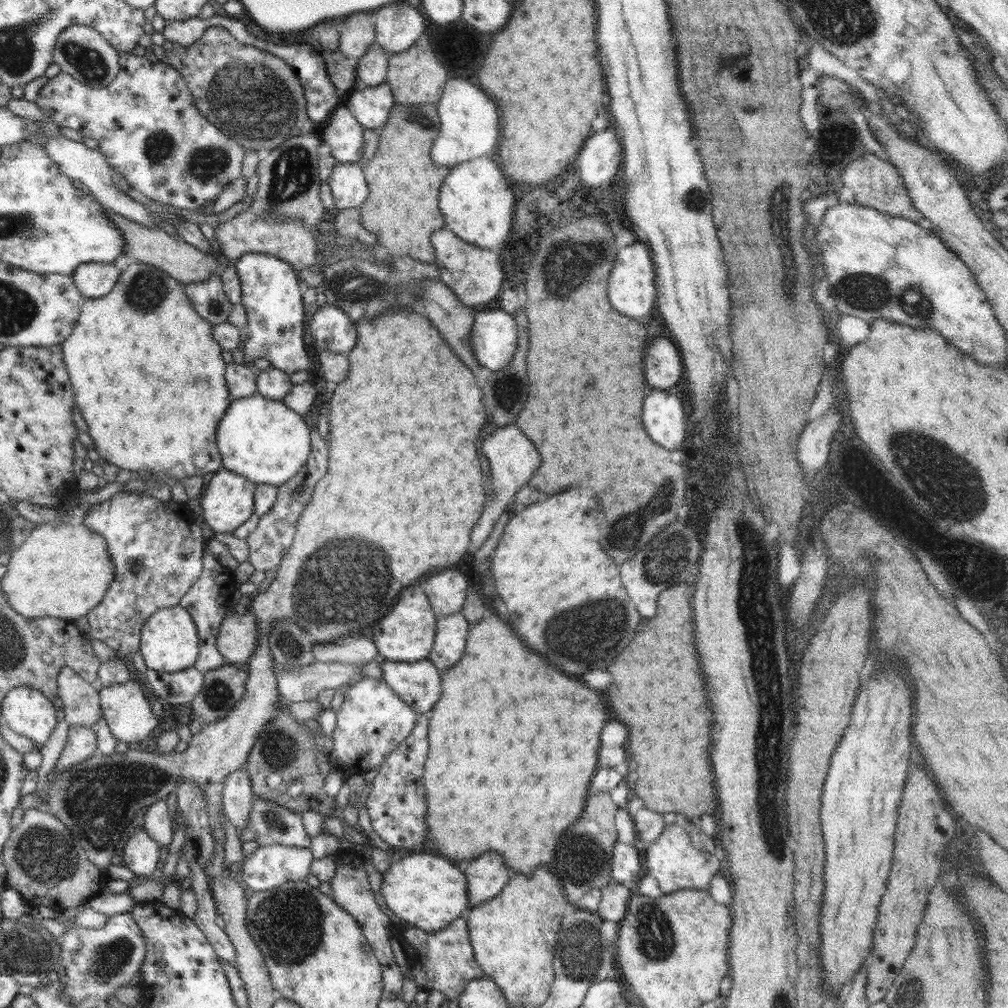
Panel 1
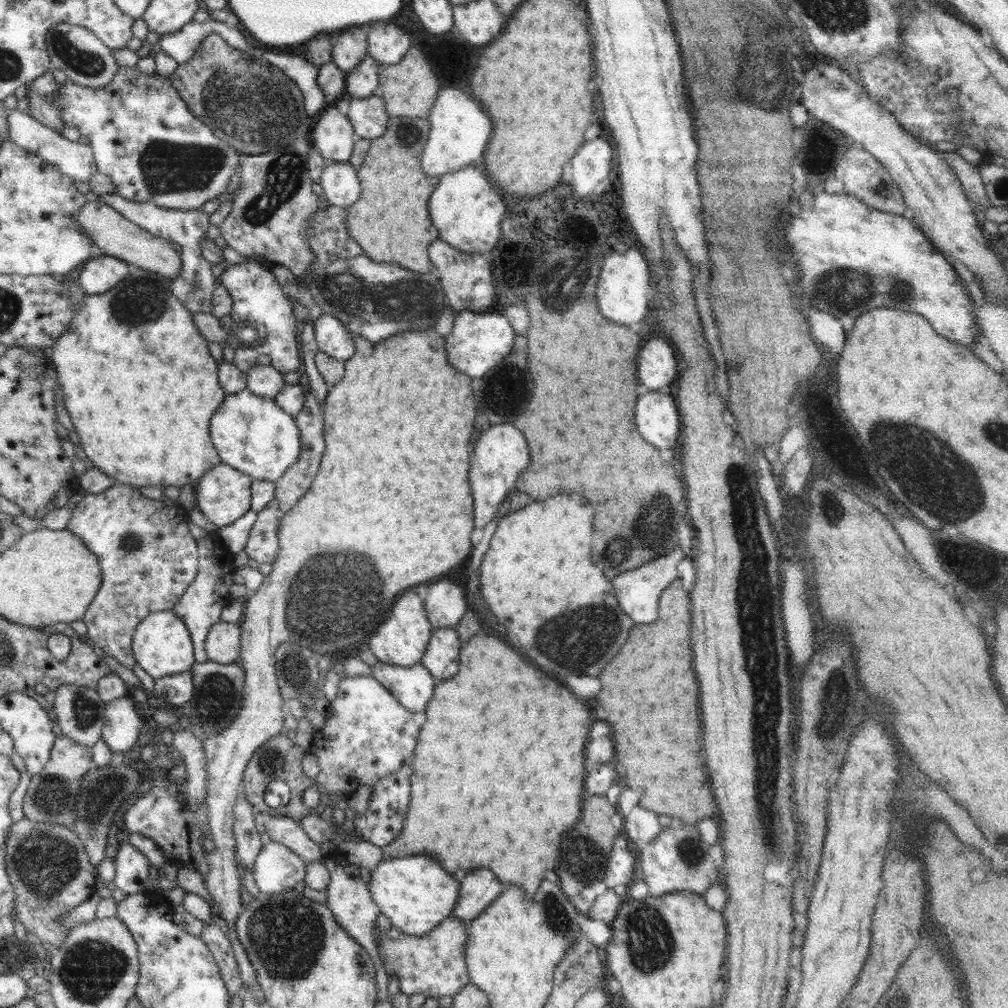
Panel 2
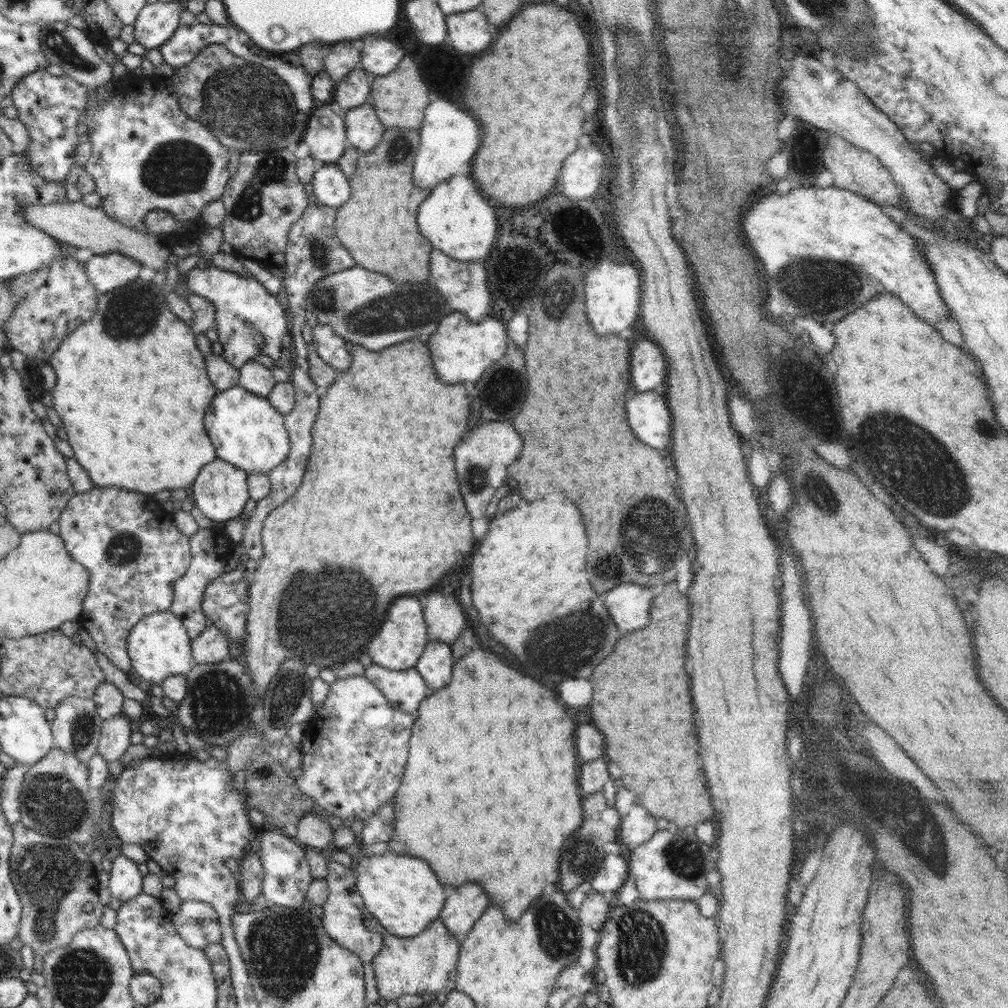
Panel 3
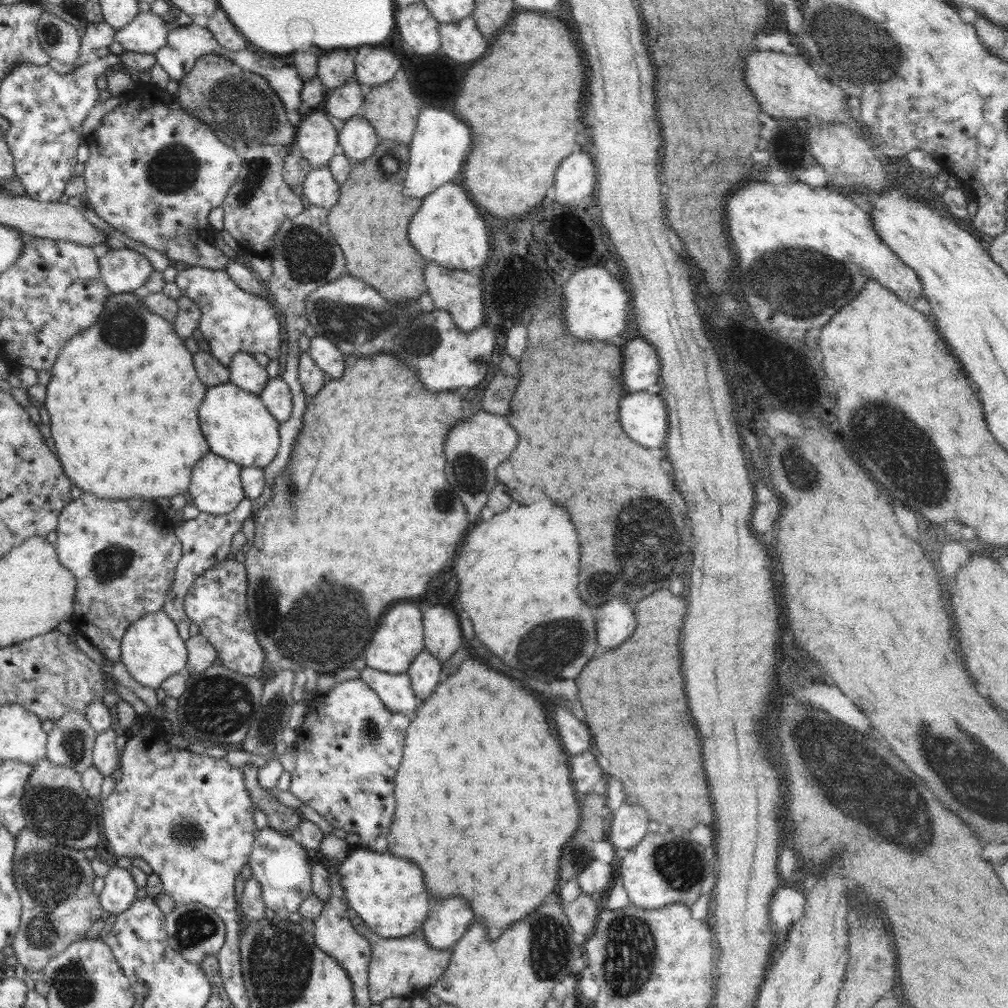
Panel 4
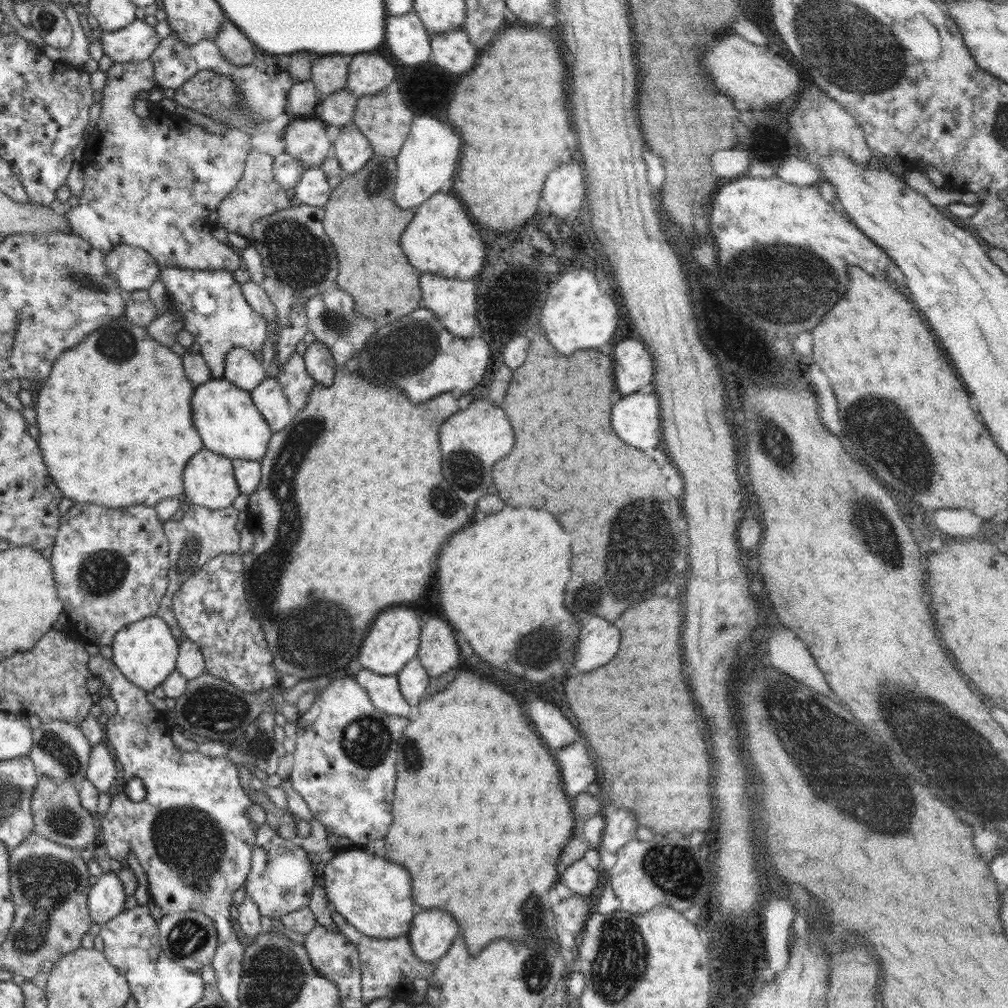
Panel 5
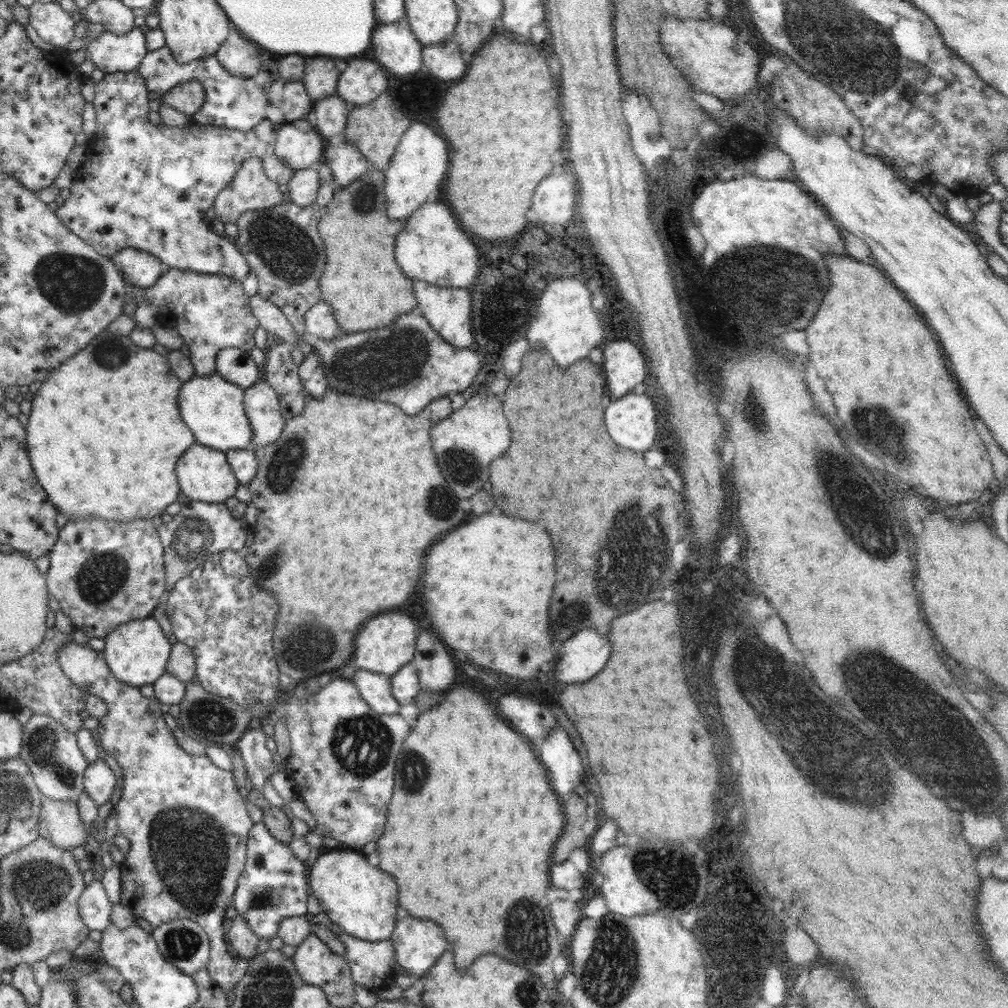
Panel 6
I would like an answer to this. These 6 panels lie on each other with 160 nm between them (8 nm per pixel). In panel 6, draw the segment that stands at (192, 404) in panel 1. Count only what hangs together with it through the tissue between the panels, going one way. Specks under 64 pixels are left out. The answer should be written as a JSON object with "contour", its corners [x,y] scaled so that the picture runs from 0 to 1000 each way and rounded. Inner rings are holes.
{"contour":[[[106,326],[101,328],[87,343],[84,343],[79,349],[76,349],[71,355],[60,361],[50,369],[48,375],[42,379],[39,387],[34,391],[31,398],[32,404],[26,428],[26,443],[28,443],[28,453],[34,465],[34,471],[40,479],[40,483],[46,487],[49,498],[54,501],[58,507],[63,509],[63,512],[69,517],[75,515],[85,515],[85,513],[94,513],[97,515],[110,515],[119,519],[127,519],[133,515],[149,515],[164,509],[164,505],[177,496],[179,492],[179,482],[177,473],[175,473],[175,458],[179,452],[194,440],[194,436],[190,428],[183,421],[179,413],[179,406],[176,400],[177,388],[182,380],[175,372],[171,371],[170,365],[166,362],[165,354],[152,346],[139,345],[135,343],[128,332],[117,333],[111,331]]]}

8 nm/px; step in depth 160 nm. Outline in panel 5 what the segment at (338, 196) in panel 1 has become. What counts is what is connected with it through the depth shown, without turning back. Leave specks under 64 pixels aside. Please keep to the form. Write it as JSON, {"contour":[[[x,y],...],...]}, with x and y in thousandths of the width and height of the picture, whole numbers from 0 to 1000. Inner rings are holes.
{"contour":[[[303,168],[293,185],[293,200],[320,205],[328,193],[328,187],[319,168]]]}

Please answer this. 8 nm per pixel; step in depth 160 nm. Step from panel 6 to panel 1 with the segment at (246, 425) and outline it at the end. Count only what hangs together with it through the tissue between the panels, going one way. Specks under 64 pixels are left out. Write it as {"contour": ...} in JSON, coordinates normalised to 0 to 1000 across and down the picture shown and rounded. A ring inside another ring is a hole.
{"contour":[[[259,391],[230,396],[214,426],[221,465],[242,472],[251,480],[278,482],[305,460],[309,448],[308,426],[303,415],[280,398]]]}

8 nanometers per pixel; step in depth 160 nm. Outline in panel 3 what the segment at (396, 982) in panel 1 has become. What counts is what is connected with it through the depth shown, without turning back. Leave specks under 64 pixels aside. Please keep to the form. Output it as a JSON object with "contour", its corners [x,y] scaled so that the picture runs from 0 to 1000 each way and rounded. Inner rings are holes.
{"contour":[[[332,853],[325,854],[322,873],[324,874],[326,886],[320,898],[318,914],[321,923],[323,923],[323,928],[335,936],[337,939],[343,940],[343,943],[353,946],[355,951],[361,955],[363,997],[373,997],[377,992],[377,987],[375,987],[375,981],[373,981],[369,953],[379,943],[381,933],[376,926],[363,921],[361,918],[359,905],[361,905],[362,899],[357,886],[353,883],[352,863],[348,862],[347,858],[341,859]]]}

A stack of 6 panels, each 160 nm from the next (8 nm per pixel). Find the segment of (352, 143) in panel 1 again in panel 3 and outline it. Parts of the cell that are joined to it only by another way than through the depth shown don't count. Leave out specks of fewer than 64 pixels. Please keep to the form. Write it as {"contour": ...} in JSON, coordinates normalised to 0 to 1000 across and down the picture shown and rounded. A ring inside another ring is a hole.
{"contour":[[[326,105],[312,107],[307,114],[300,141],[308,146],[308,155],[311,155],[317,164],[333,163],[344,144],[343,124],[339,117],[331,112]]]}

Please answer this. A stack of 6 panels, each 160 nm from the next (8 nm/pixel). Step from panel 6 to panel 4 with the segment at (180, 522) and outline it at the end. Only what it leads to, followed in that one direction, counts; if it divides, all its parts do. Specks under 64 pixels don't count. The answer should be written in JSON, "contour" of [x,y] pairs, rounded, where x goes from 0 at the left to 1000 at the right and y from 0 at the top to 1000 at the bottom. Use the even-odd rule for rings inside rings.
{"contour":[[[242,494],[234,502],[233,506],[226,508],[224,512],[214,512],[204,508],[198,508],[190,516],[182,516],[173,519],[173,529],[179,535],[181,552],[175,561],[173,576],[167,587],[161,605],[175,618],[179,633],[186,636],[188,631],[188,616],[183,605],[183,593],[185,587],[190,583],[192,575],[206,565],[212,559],[228,554],[230,533],[240,528],[241,519],[250,513],[250,495]]]}

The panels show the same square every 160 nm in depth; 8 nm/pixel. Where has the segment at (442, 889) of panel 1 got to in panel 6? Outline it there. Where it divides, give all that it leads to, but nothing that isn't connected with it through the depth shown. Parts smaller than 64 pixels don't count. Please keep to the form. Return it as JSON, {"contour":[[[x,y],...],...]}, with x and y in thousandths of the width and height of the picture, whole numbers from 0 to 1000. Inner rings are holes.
{"contour":[[[356,843],[319,844],[306,866],[310,887],[316,892],[329,916],[356,933],[374,935],[388,931],[393,922],[393,875],[369,859]]]}

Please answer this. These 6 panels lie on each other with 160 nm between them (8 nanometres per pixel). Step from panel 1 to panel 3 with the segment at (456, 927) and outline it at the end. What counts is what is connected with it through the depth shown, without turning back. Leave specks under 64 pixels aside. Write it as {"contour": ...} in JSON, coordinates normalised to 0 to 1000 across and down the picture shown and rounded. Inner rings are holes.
{"contour":[[[371,910],[361,912],[360,915],[363,921],[376,926],[381,933],[379,943],[369,953],[373,981],[377,990],[385,994],[401,986],[407,986],[426,991],[435,985],[444,987],[451,982],[457,935],[436,912],[411,930],[393,930],[385,926]]]}

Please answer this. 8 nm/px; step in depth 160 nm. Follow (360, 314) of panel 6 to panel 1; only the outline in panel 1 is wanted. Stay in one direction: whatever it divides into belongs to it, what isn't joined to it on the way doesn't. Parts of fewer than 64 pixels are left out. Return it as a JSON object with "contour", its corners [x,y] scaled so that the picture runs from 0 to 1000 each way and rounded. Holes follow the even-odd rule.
{"contour":[[[392,104],[384,122],[375,129],[373,153],[359,164],[367,190],[355,208],[360,225],[374,234],[374,240],[386,254],[408,254],[417,260],[431,261],[428,234],[441,224],[436,205],[436,187],[446,166],[433,165],[426,154],[436,132],[435,124],[419,125],[411,120],[410,108]]]}

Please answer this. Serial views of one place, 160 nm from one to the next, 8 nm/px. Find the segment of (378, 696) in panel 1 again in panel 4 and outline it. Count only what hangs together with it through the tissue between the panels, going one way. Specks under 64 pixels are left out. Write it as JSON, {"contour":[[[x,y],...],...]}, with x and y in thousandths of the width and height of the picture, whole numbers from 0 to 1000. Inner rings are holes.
{"contour":[[[359,674],[336,677],[324,688],[315,688],[306,702],[308,709],[294,724],[293,763],[289,766],[287,785],[301,798],[311,802],[331,821],[355,827],[362,839],[374,829],[385,826],[392,804],[391,773],[400,751],[400,740],[406,720],[404,709],[392,707],[381,700],[373,687]]]}

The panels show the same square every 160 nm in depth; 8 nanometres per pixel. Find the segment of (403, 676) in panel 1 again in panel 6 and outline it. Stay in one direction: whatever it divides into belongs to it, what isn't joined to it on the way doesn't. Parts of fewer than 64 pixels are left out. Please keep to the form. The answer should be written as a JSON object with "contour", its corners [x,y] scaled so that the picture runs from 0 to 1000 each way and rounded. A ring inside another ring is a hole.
{"contour":[[[365,664],[353,665],[347,675],[355,683],[357,690],[365,700],[378,710],[396,708],[398,698],[388,686],[388,671],[367,667]]]}

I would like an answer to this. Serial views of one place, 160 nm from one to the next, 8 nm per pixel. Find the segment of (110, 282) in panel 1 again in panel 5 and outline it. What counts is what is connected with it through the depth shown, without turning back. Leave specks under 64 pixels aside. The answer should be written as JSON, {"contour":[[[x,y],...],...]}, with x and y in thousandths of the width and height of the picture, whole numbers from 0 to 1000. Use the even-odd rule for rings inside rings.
{"contour":[[[120,243],[111,246],[110,250],[104,252],[104,262],[111,278],[114,278],[115,284],[124,293],[131,291],[133,288],[145,288],[158,276],[159,265],[156,263],[155,258],[138,245]]]}

